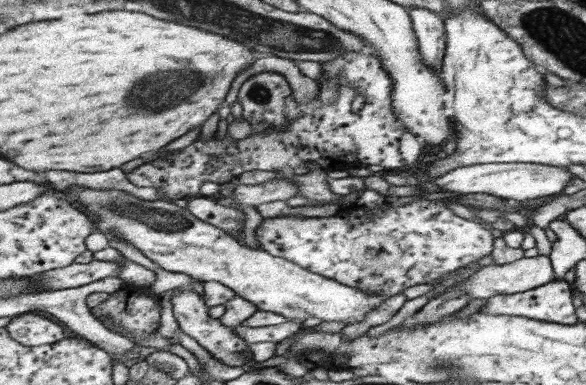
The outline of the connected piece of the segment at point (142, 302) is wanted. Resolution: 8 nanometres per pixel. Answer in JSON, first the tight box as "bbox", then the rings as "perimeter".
{"bbox":[90,283,163,343],"perimeter":[[[127,283],[119,291],[109,294],[109,299],[105,303],[93,307],[90,311],[95,315],[96,319],[100,319],[101,323],[108,325],[111,331],[123,334],[127,338],[133,339],[135,343],[139,343],[141,338],[145,338],[149,334],[158,332],[161,314],[163,314],[158,295],[131,283]]]}

